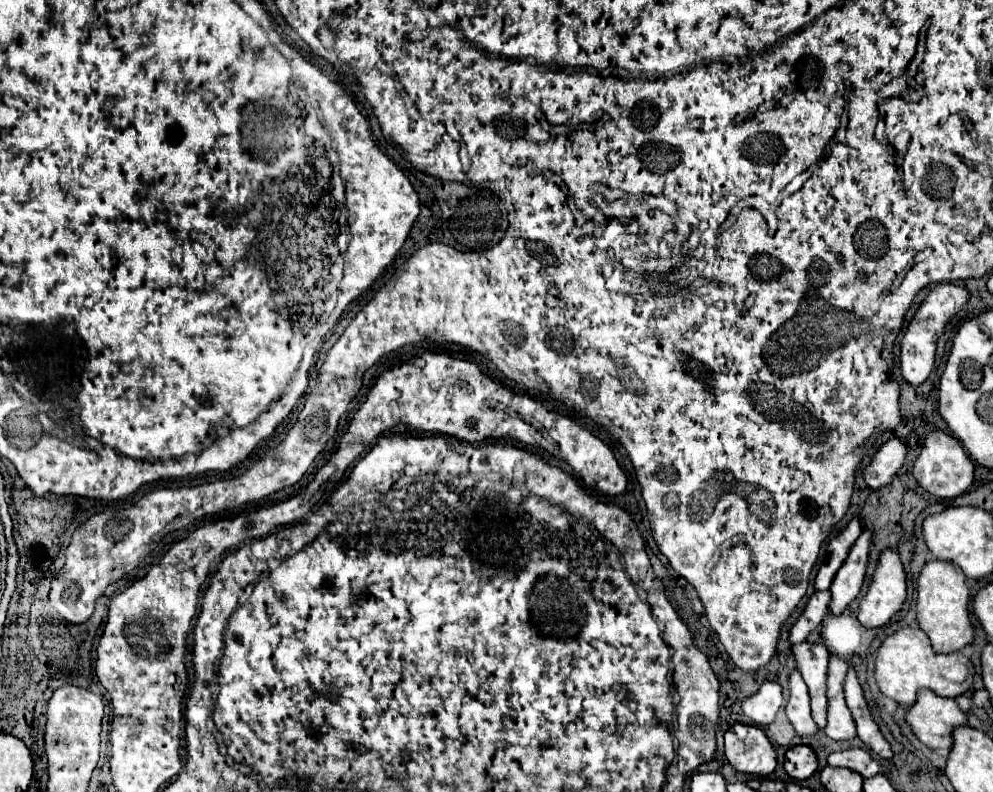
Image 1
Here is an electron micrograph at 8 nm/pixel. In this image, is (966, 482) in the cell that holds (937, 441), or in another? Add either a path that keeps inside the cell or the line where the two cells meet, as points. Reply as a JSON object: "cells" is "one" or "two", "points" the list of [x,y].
{"cells":"one","points":[[966,475]]}

